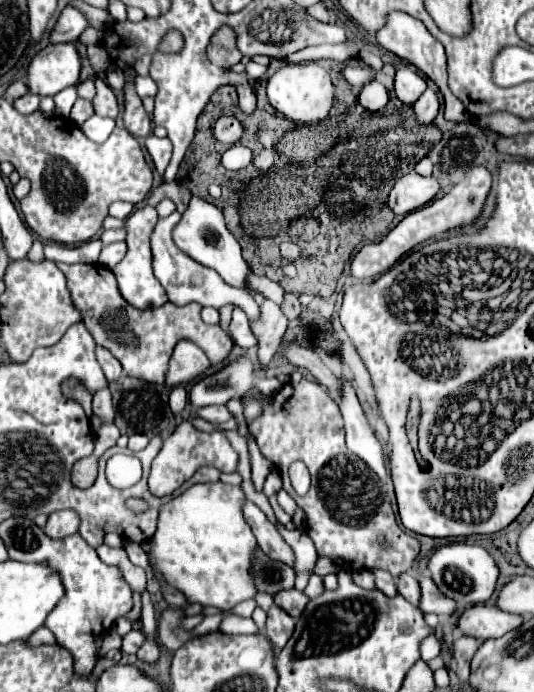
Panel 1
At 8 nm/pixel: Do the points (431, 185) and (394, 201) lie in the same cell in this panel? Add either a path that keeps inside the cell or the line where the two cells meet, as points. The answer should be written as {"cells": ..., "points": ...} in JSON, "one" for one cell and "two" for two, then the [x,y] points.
{"cells":"one","points":[[395,191]]}

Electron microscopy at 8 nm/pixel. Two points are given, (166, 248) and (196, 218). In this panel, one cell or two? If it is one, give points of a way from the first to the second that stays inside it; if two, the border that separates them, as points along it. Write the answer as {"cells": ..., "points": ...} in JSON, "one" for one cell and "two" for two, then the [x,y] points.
{"cells":"two","points":[[181,213],[181,222],[177,229],[173,231],[174,242],[177,242],[178,248],[182,252],[189,254],[190,258],[205,266]]}

